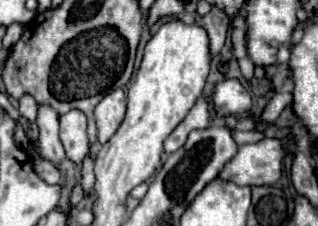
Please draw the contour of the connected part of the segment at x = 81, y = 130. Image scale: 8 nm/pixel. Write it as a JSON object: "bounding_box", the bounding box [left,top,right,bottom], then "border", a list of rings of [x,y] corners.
{"bounding_box":[60,110,88,164],"border":[[[70,110],[68,114],[60,116],[60,142],[66,150],[66,156],[76,164],[88,154],[86,116],[80,110]]]}

